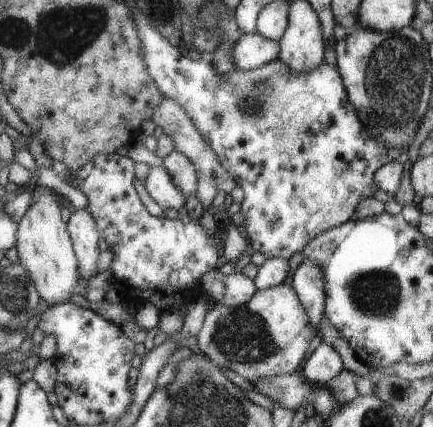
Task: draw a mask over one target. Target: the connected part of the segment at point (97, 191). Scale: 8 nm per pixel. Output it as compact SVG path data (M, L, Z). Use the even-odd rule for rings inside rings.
M98 152L70 175L70 185L85 195L85 209L95 219L100 238L108 244L106 249L112 254L108 266L111 282L131 288L127 290L131 298L139 296L143 302L151 302L159 312L172 308L184 317L189 298L179 296L175 288L187 288L187 294L193 296L202 276L217 269L220 256L215 244L218 239L215 233L205 235L198 221L192 220L187 213L173 219L151 216L135 190L133 165L127 155Z

